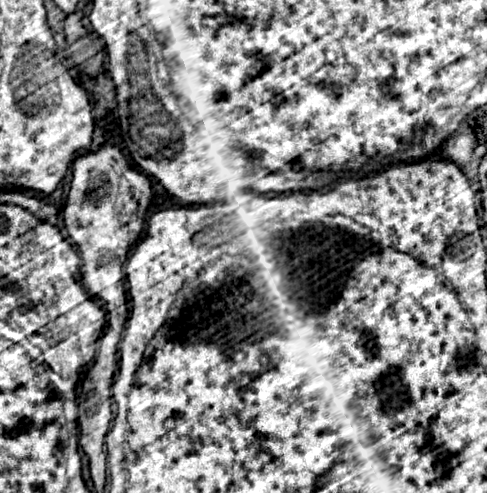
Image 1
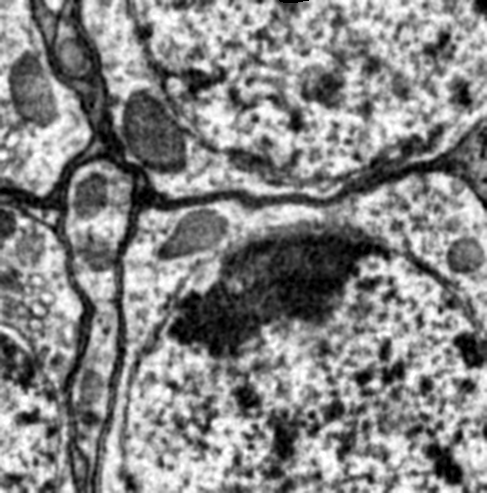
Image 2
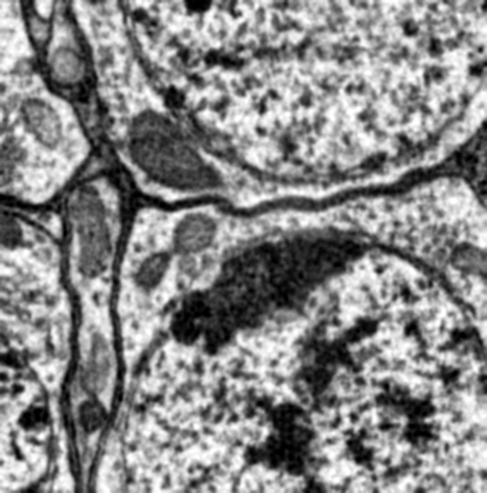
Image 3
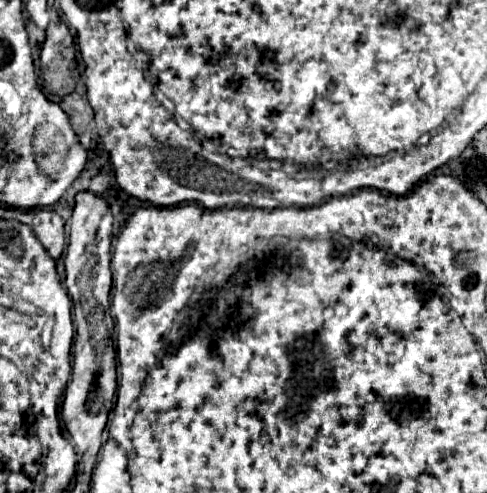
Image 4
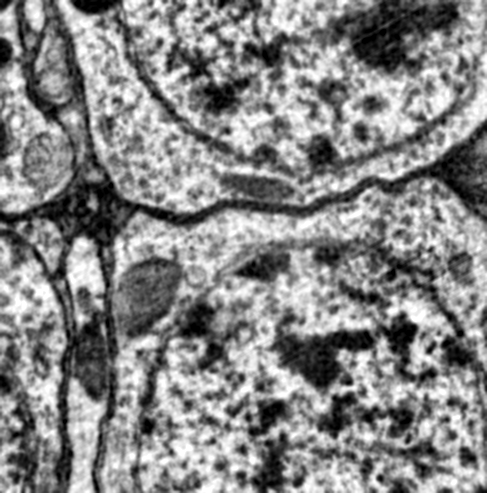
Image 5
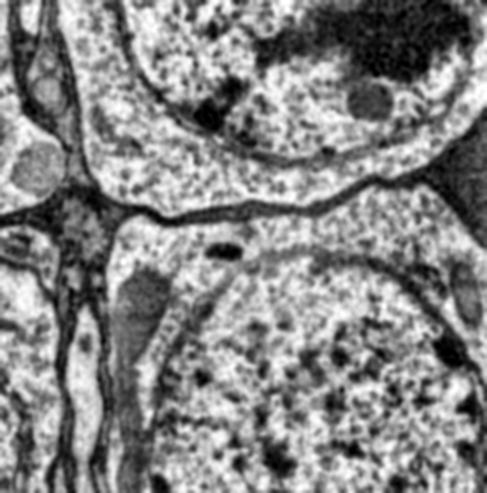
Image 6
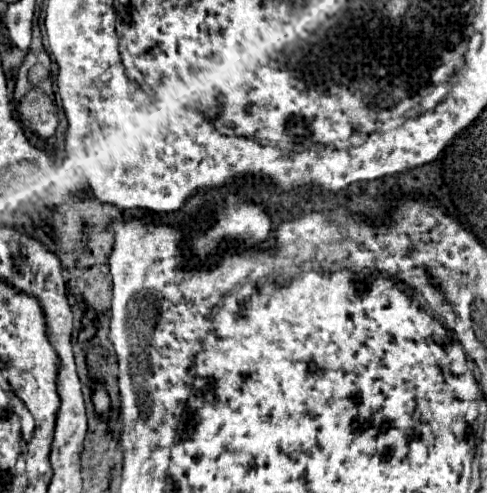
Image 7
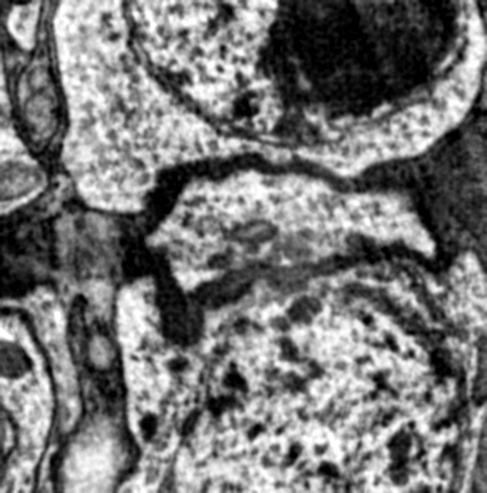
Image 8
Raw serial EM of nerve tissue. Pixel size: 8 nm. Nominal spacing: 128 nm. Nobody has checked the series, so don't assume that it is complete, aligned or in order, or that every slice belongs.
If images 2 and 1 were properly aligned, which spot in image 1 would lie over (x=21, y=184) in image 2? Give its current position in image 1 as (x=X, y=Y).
(x=24, y=190)

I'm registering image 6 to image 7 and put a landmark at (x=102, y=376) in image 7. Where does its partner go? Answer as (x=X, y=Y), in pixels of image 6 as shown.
(x=96, y=380)

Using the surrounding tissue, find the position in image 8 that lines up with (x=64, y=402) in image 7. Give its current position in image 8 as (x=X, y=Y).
(x=58, y=406)

